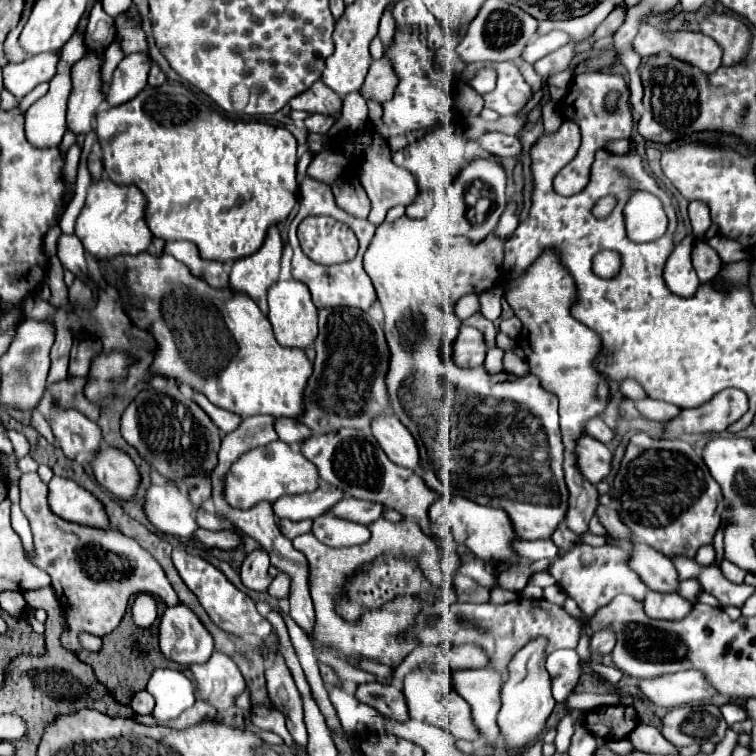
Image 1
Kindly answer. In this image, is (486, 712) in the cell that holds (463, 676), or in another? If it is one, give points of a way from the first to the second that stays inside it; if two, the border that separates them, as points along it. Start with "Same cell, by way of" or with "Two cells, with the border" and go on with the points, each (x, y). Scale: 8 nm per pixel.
Same cell, by way of (485, 689)

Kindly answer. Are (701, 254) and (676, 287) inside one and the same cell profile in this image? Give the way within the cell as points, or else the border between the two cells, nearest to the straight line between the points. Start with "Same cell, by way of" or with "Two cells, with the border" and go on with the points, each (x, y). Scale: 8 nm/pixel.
Two cells, with the border (696, 239), (692, 249), (691, 258), (694, 269), (696, 270), (698, 279), (701, 282), (701, 284)

